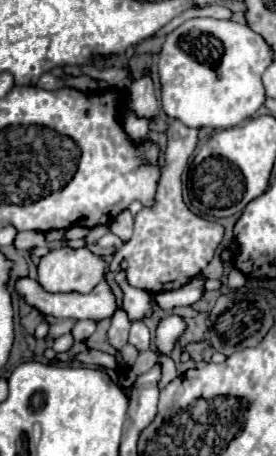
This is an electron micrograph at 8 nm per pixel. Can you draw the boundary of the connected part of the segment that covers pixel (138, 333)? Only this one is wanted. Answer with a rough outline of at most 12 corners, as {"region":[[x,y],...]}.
{"region":[[133,322],[129,342],[145,352],[151,346],[151,332],[145,322]]}

